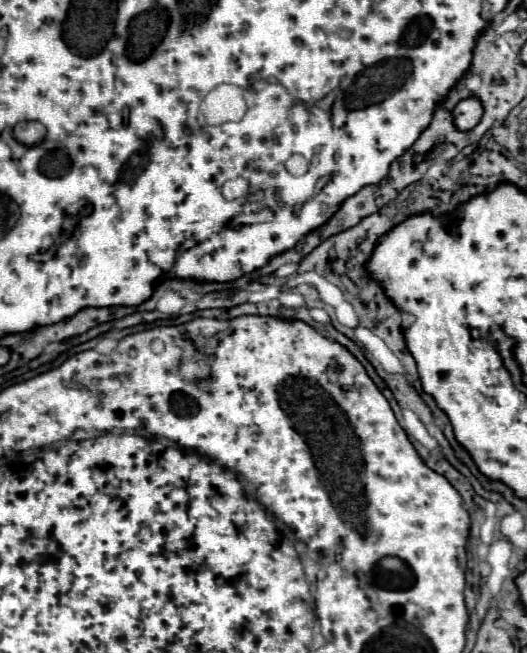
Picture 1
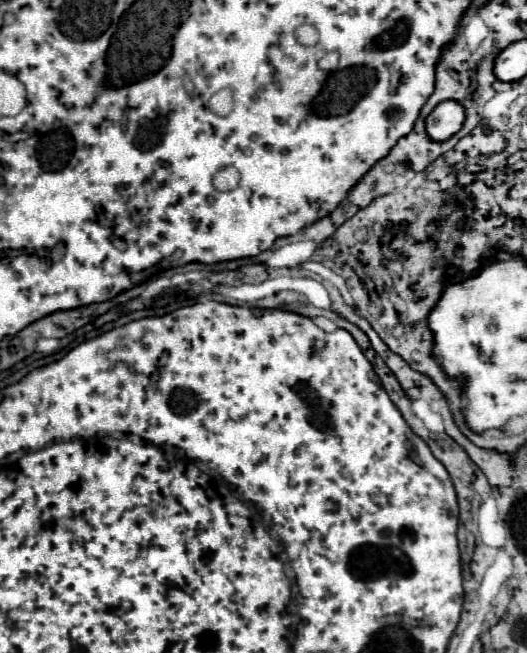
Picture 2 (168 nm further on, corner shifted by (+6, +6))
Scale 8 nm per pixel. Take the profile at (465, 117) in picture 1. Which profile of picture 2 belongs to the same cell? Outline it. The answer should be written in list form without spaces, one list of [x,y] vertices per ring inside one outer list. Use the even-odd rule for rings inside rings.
[[[441,102],[425,120],[427,136],[435,142],[443,142],[457,134],[465,122],[465,110],[459,102]]]

